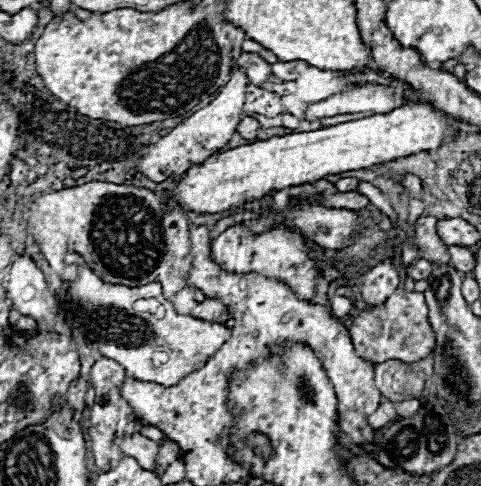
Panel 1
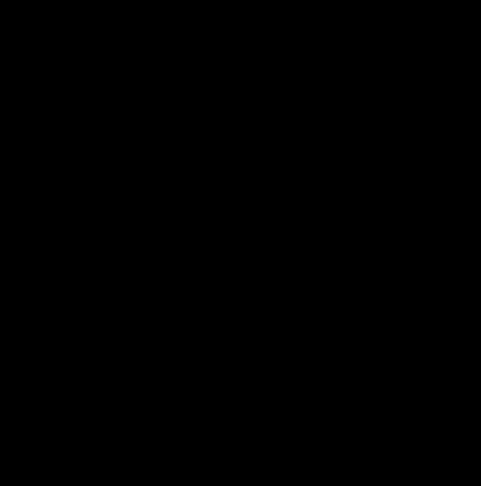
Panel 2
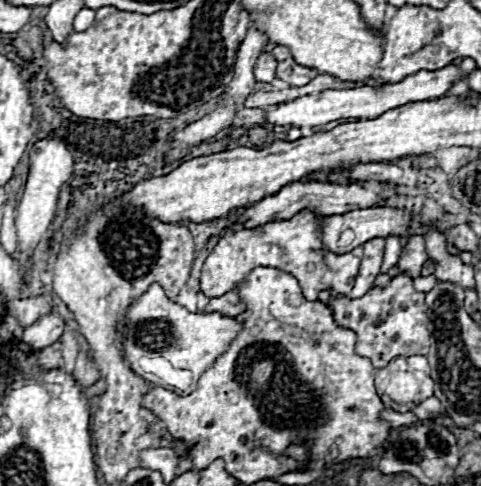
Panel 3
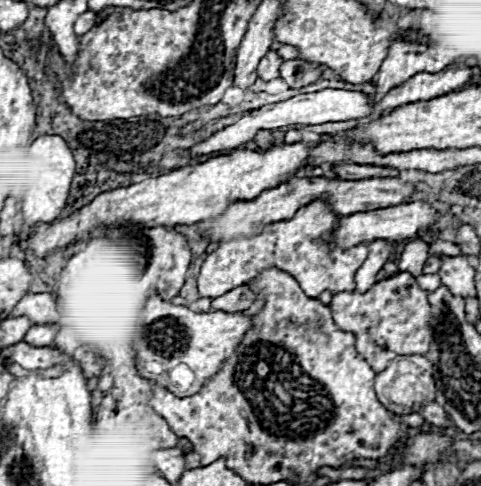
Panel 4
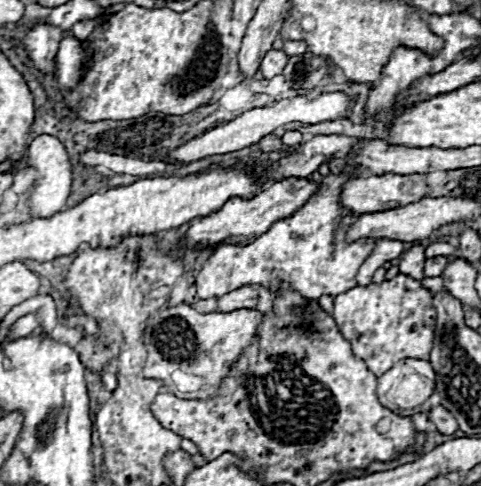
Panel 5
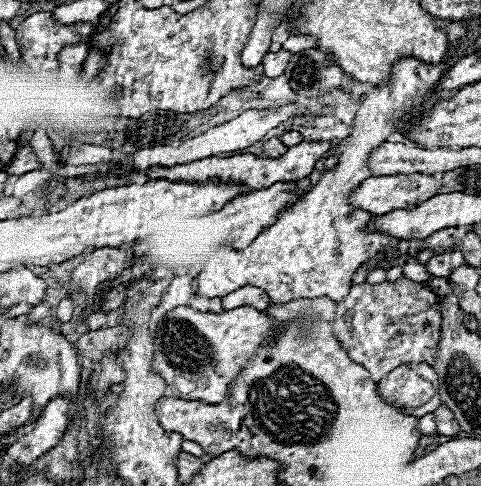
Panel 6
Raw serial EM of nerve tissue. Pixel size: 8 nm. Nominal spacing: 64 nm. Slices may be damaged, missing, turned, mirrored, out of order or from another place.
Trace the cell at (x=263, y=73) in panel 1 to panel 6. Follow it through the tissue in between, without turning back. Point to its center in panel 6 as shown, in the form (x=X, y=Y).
(x=275, y=64)

